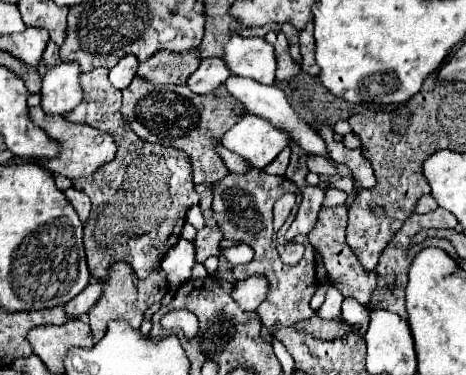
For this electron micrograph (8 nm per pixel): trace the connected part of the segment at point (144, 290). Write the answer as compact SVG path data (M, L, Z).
M126 261L110 265L108 279L104 281L104 287L102 287L102 297L88 311L88 323L92 327L94 341L104 337L106 323L112 321L112 319L126 319L126 321L130 321L138 329L142 319L144 319L146 309L150 305L154 305L154 303L160 303L162 297L166 295L166 291L168 291L168 283L166 283L166 273L162 269L156 269L146 279L138 279L136 273L130 269L130 265L126 265Z

